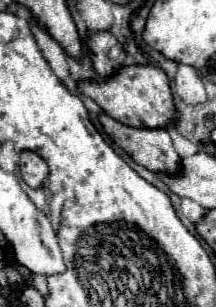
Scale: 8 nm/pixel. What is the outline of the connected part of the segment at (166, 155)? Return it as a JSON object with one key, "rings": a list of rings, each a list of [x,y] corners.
{"rings":[[[101,113],[99,123],[111,141],[121,147],[135,163],[147,167],[153,173],[177,173],[181,157],[175,153],[171,137],[165,129],[141,129],[129,127],[113,117]]]}

